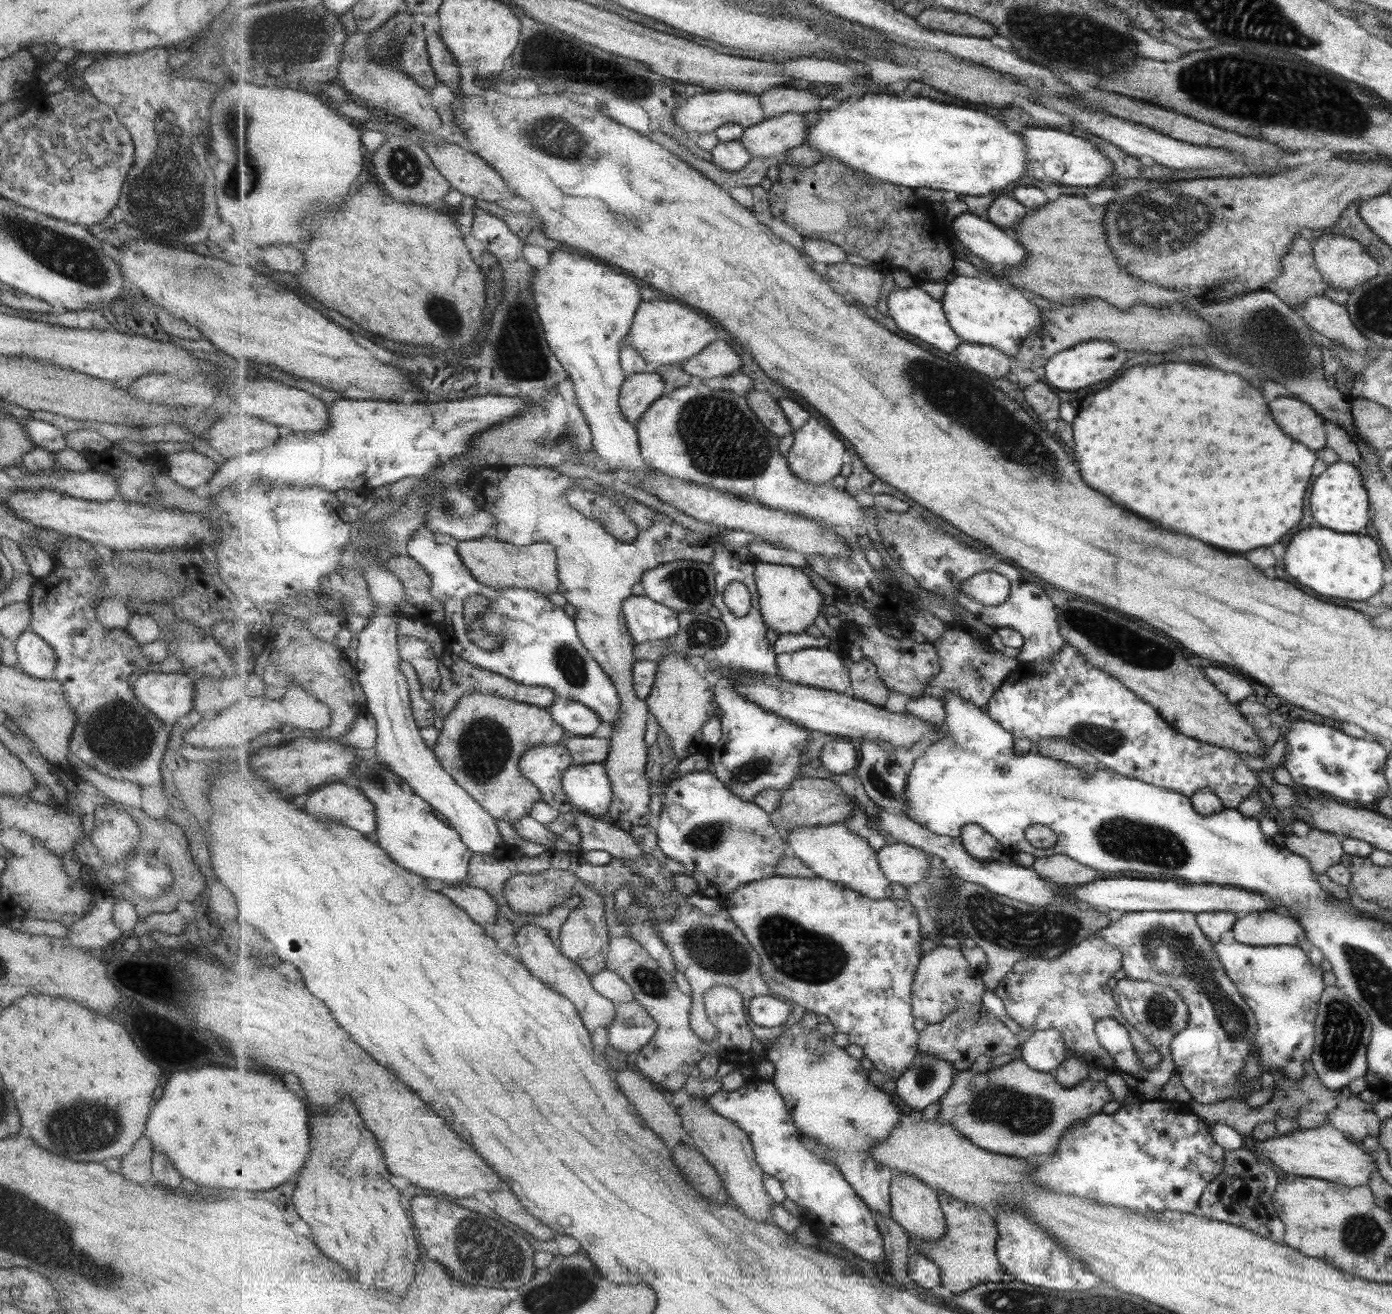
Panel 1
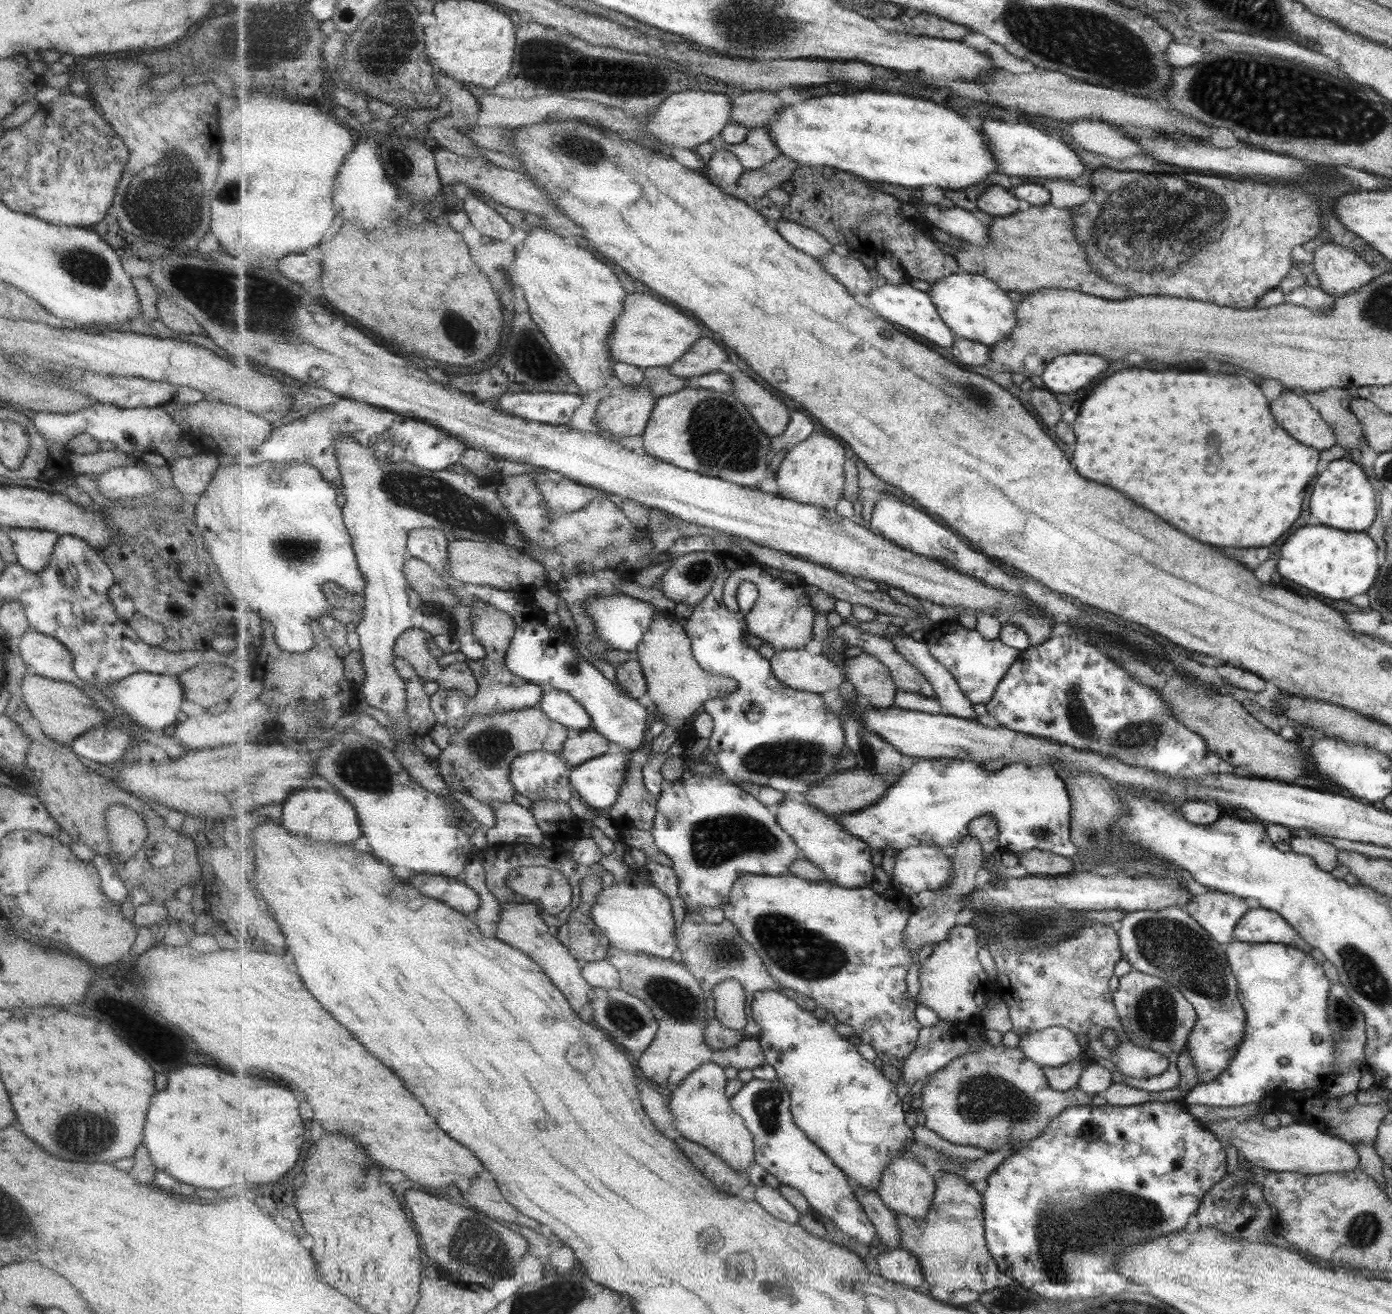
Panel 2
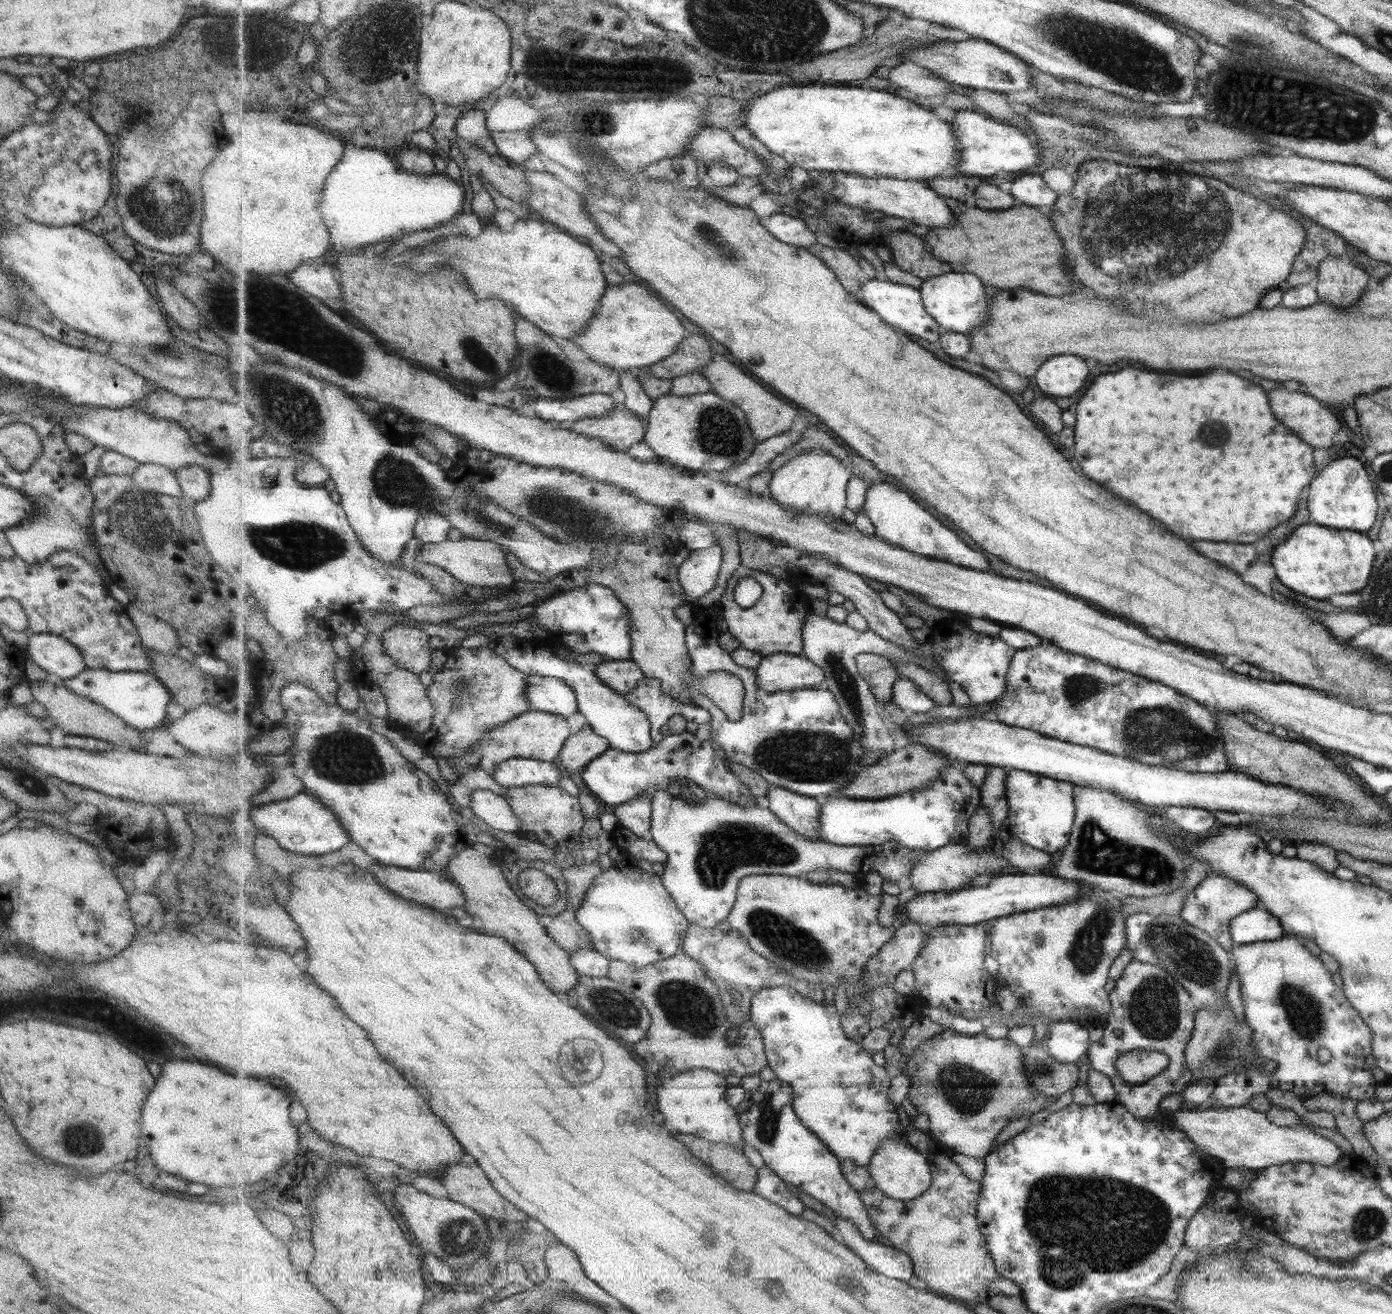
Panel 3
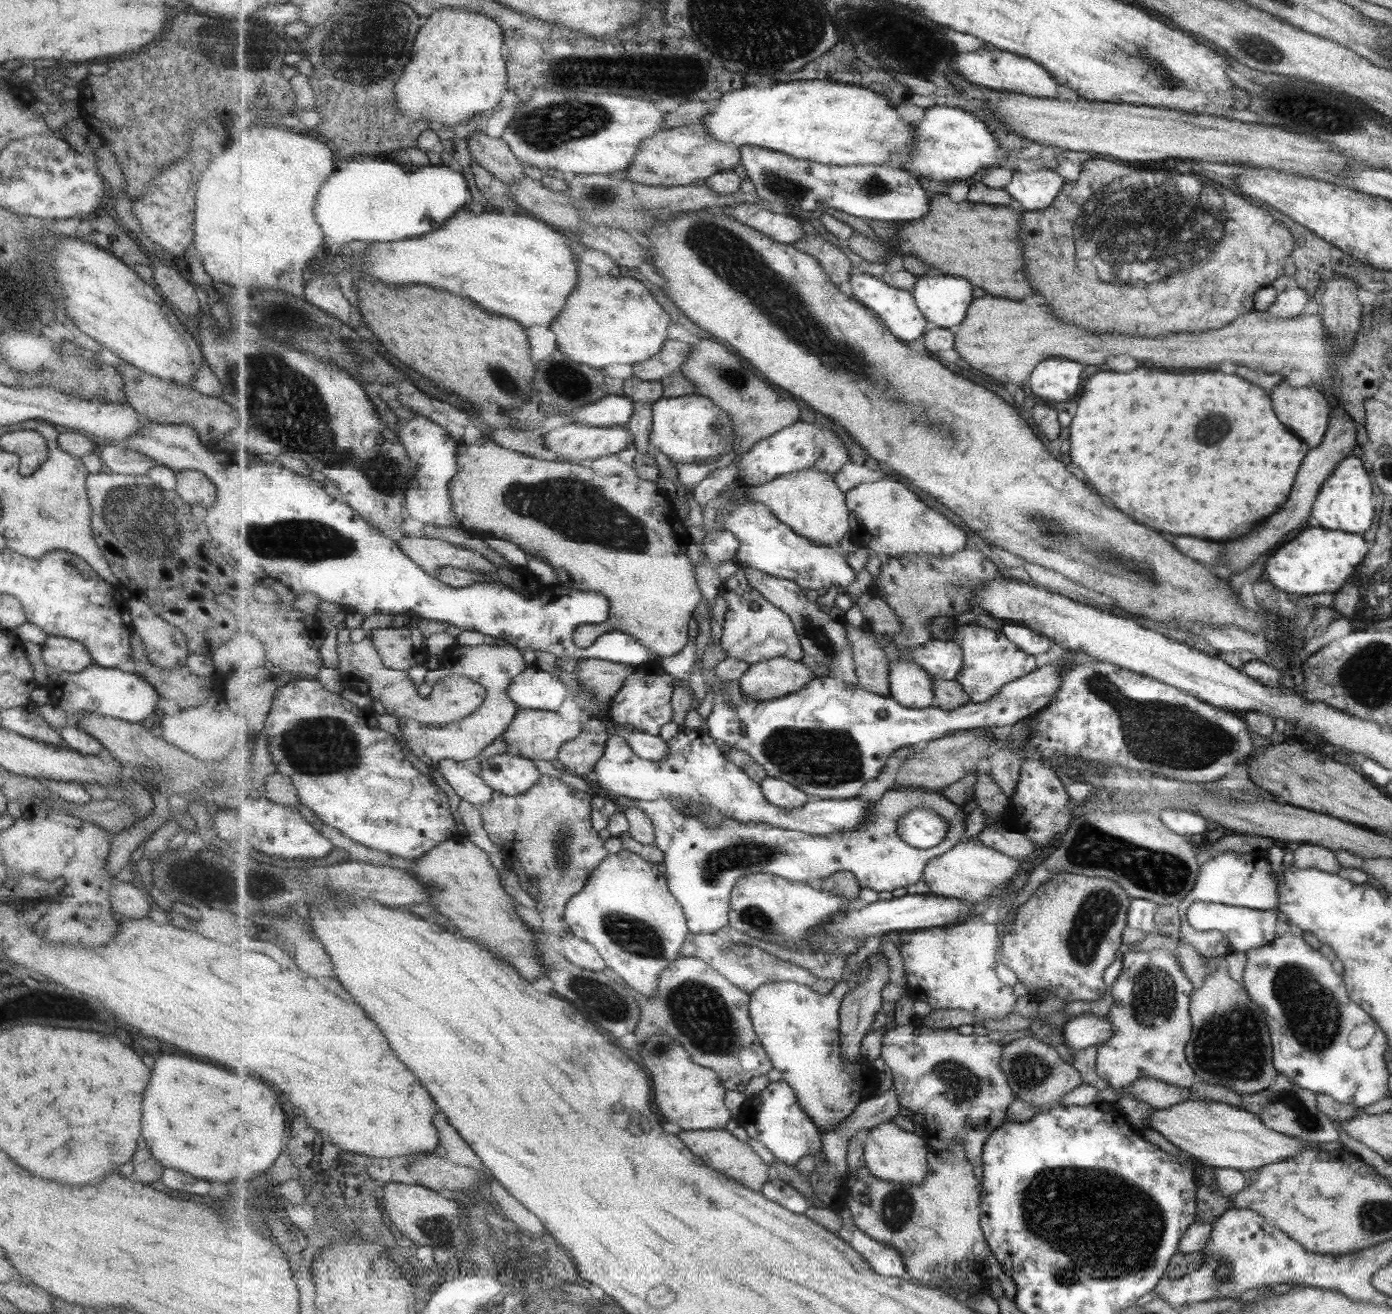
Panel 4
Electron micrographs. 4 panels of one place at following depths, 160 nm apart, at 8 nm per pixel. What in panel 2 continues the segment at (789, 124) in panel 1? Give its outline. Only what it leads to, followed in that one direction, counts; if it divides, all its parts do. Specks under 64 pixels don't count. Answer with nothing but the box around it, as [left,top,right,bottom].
[727,125,782,170]

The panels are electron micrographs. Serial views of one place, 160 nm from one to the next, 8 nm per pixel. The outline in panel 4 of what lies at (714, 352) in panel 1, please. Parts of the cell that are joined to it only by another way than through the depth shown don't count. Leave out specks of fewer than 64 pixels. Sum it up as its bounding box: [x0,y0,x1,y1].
[632,339,691,381]

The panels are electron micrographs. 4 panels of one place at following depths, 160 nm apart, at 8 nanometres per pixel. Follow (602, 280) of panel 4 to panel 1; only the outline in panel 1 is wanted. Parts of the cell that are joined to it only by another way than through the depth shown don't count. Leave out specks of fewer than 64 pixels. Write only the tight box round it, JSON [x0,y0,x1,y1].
[628,300,719,367]

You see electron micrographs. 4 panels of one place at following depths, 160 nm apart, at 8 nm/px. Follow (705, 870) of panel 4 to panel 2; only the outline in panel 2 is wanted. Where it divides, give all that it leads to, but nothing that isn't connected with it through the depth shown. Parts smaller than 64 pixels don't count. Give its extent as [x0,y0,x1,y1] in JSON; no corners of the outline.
[654,775,801,915]

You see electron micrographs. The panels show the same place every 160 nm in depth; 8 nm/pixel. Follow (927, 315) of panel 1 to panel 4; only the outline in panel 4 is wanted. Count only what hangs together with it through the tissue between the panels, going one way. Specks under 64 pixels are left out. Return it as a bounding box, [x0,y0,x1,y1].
[849,272,928,342]

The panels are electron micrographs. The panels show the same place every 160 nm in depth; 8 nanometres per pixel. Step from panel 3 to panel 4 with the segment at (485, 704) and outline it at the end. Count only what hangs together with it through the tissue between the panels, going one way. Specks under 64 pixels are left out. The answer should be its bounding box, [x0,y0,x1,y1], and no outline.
[398,644,529,770]

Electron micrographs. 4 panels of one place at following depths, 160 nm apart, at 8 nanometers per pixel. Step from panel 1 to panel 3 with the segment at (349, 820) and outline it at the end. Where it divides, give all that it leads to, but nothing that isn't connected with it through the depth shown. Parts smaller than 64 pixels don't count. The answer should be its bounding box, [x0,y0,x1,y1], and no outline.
[247,792,351,857]

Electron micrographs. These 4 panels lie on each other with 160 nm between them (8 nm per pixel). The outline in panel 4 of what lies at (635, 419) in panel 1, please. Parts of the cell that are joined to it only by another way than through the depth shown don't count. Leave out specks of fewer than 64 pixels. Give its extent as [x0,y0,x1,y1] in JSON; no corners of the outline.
[542,422,633,465]

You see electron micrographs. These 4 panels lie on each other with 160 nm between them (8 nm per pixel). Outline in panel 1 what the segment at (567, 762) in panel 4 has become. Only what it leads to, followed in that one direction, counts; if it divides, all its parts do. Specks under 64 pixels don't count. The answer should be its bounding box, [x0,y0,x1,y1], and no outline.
[564,736,611,764]

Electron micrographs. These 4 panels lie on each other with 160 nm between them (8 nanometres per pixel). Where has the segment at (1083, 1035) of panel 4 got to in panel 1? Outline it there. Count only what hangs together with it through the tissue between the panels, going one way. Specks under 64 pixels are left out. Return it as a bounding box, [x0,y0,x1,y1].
[1021,1029,1067,1072]

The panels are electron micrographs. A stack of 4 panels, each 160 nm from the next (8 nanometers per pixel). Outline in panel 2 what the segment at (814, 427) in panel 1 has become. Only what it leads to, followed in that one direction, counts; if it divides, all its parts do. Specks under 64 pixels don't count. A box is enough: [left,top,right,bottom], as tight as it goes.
[776,434,845,506]

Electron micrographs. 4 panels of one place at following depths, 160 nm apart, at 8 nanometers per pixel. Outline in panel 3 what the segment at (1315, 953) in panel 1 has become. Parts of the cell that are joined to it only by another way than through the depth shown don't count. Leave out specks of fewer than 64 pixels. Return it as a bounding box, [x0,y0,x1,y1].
[1229,906,1285,945]

